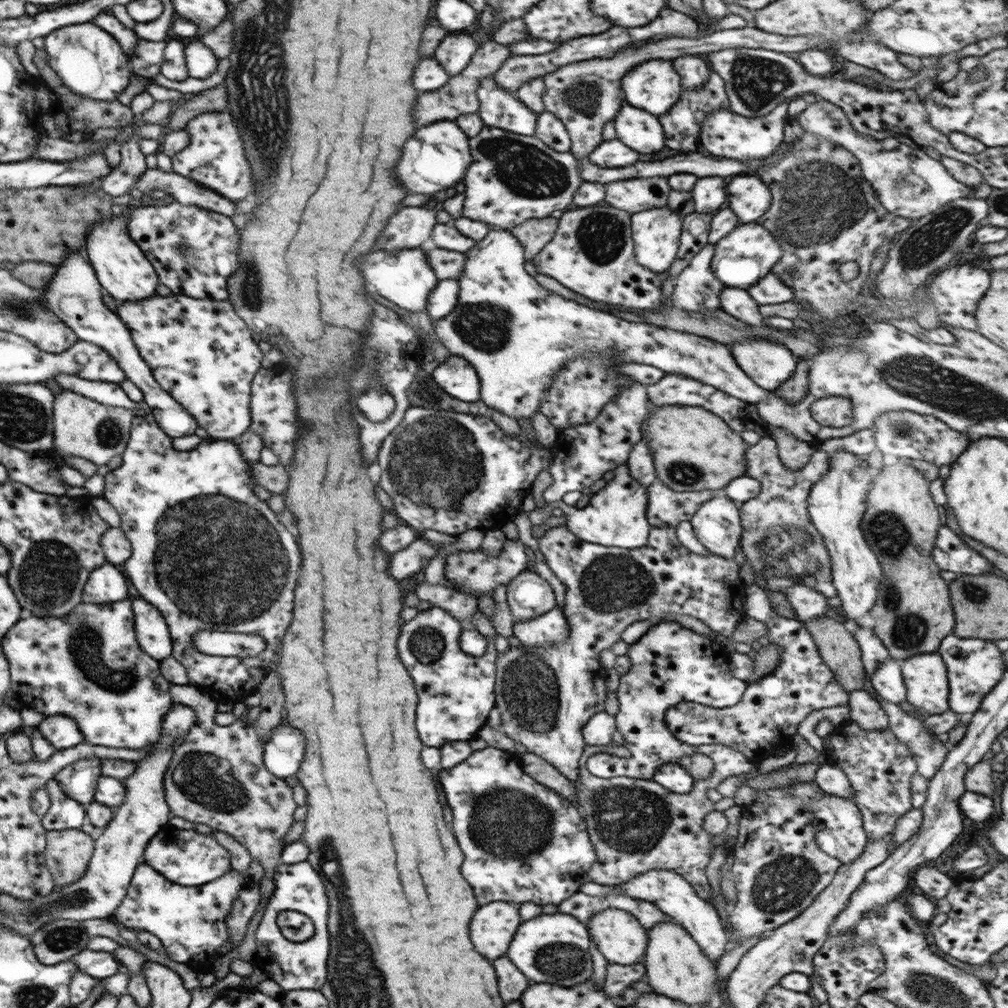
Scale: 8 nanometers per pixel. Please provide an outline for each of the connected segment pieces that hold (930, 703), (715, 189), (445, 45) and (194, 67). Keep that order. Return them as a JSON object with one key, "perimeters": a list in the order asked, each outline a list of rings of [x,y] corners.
{"perimeters":[[[[925,653],[898,662],[906,688],[905,701],[925,717],[947,711],[949,687],[941,658]]],[[[699,178],[690,190],[695,213],[711,213],[719,210],[725,200],[725,182],[723,178]]],[[[471,31],[449,32],[445,35],[432,54],[439,66],[449,77],[460,73],[467,66],[471,55],[477,50],[477,44],[471,37]]],[[[199,40],[185,41],[183,54],[189,77],[203,80],[217,68],[218,58]]]]}

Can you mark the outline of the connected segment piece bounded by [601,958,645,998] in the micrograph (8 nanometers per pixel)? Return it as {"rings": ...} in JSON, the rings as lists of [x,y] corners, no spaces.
{"rings":[[[644,959],[637,960],[630,965],[608,963],[606,966],[606,978],[601,984],[602,991],[606,996],[613,998],[620,994],[633,983],[641,981],[645,975]]]}

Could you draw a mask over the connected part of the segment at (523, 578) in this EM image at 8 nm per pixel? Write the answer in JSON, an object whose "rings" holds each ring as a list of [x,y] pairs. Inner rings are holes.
{"rings":[[[521,571],[506,584],[505,599],[514,621],[527,620],[556,606],[549,584],[534,571]]]}

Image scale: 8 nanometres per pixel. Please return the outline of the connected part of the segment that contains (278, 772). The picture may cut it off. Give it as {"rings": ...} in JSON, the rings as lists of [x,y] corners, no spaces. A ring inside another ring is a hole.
{"rings":[[[279,725],[262,744],[262,764],[276,778],[294,776],[303,760],[303,746],[299,730]]]}

